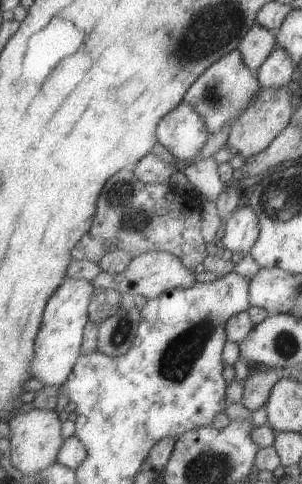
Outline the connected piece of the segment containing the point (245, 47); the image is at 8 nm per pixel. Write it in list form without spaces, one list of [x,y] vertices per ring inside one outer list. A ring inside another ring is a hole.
[[[254,24],[241,39],[237,50],[241,55],[243,64],[253,74],[257,72],[261,63],[269,57],[269,53],[275,49],[276,41],[274,37],[274,31]]]

